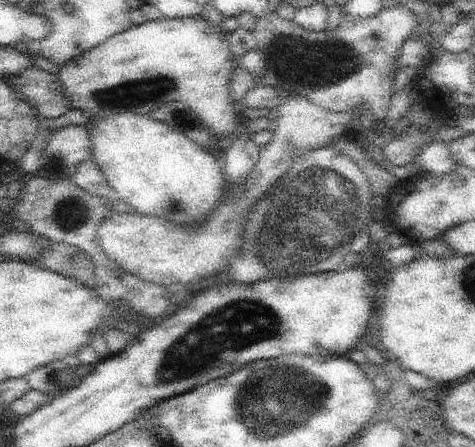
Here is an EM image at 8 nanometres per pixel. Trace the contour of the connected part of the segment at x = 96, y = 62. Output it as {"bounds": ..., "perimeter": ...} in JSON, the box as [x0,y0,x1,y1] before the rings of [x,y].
{"bounds":[56,16,240,138],"perimeter":[[[196,16],[187,19],[156,20],[139,18],[125,32],[116,34],[91,50],[72,58],[58,68],[56,77],[62,88],[62,94],[71,108],[80,110],[92,117],[132,112],[148,115],[164,104],[181,101],[196,111],[216,138],[225,138],[238,133],[240,110],[231,96],[230,76],[237,61],[229,46],[230,34],[222,27],[209,26],[209,22]]]}

